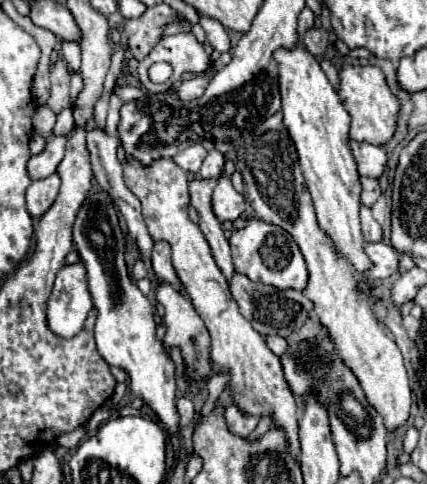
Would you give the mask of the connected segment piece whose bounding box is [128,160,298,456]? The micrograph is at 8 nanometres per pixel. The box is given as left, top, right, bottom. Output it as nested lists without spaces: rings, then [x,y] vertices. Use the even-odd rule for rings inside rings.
[[[158,160],[150,168],[142,168],[140,164],[130,166],[128,190],[142,202],[142,216],[146,228],[154,242],[164,240],[172,246],[174,270],[184,284],[186,294],[190,296],[196,312],[204,320],[206,328],[212,336],[212,360],[218,368],[230,368],[230,390],[238,408],[246,414],[272,416],[274,426],[286,428],[290,440],[290,454],[298,456],[298,420],[296,420],[296,402],[290,388],[286,388],[286,380],[282,376],[280,358],[270,352],[264,338],[254,332],[252,324],[238,312],[234,304],[228,282],[216,266],[210,246],[202,236],[200,228],[188,216],[188,176],[174,160]]]

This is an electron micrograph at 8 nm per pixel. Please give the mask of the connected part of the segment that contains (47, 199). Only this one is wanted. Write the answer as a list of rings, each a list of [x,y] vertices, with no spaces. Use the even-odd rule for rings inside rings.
[[[52,174],[44,180],[34,180],[26,190],[26,206],[30,216],[42,216],[56,200],[60,188],[60,176]]]

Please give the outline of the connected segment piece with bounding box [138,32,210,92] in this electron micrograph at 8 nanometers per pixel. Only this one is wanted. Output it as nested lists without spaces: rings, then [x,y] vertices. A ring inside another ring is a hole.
[[[180,32],[174,36],[166,36],[162,38],[154,50],[138,64],[138,78],[142,82],[142,86],[148,92],[168,92],[172,82],[180,80],[180,76],[184,72],[206,72],[210,64],[208,54],[204,52],[202,44],[196,40],[196,36],[192,32]],[[154,62],[168,62],[174,68],[174,74],[170,76],[168,82],[164,84],[154,84],[148,78],[148,68]]]

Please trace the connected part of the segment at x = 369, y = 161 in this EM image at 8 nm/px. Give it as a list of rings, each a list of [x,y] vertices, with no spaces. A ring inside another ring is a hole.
[[[350,140],[350,150],[354,154],[358,172],[362,176],[380,178],[380,174],[384,172],[384,166],[386,166],[386,152],[384,152],[382,146]]]

